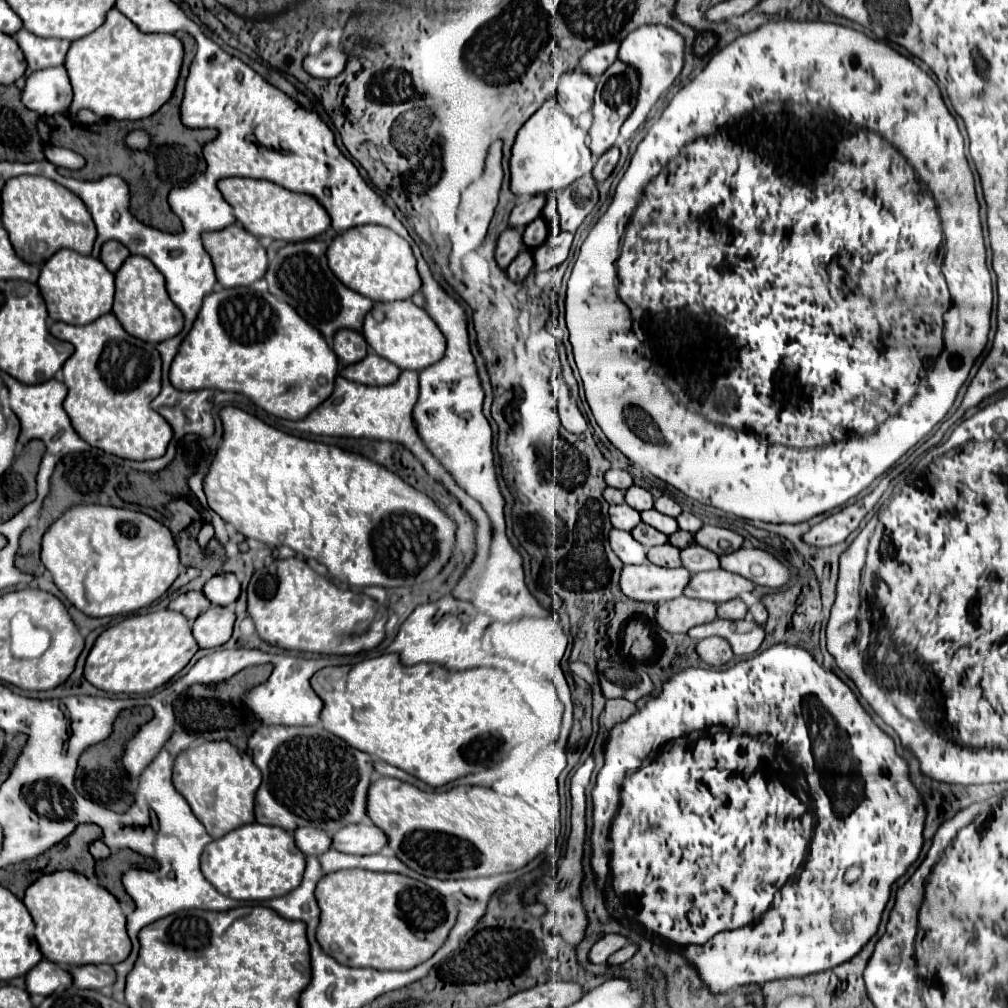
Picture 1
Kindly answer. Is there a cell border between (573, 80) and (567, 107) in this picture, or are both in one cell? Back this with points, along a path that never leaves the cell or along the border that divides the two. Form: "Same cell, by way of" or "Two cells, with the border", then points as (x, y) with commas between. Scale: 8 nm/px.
Same cell, by way of (573, 95)

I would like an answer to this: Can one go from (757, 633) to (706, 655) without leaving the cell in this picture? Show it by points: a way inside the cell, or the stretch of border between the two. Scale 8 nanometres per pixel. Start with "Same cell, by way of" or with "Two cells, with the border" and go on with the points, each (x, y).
Two cells, with the border (696, 643), (700, 642), (702, 639), (718, 636), (722, 639), (726, 639), (726, 641), (730, 643), (732, 651), (734, 652), (735, 656)

